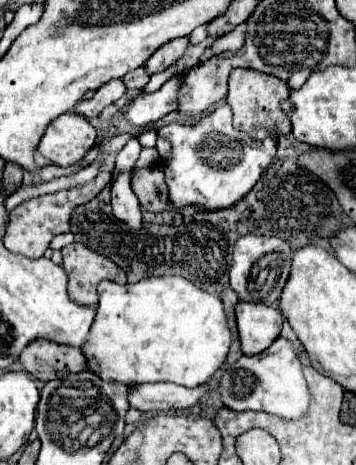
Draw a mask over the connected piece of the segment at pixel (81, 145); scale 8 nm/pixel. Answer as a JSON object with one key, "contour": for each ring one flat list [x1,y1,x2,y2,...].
{"contour":[[64,114,58,116,42,136,38,152,56,166,72,166,80,162,86,152,96,144,96,130,84,116]]}

